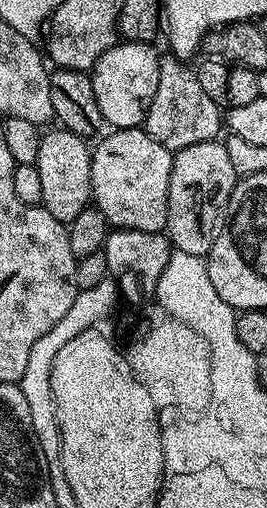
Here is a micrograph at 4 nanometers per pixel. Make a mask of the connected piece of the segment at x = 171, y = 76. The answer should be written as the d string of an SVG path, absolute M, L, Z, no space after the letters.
M162 56L158 60L158 83L156 96L146 109L144 129L158 141L165 150L177 152L192 144L212 142L219 137L218 129L224 126L223 111L214 103L212 96L204 92L197 73L189 70L183 59Z

